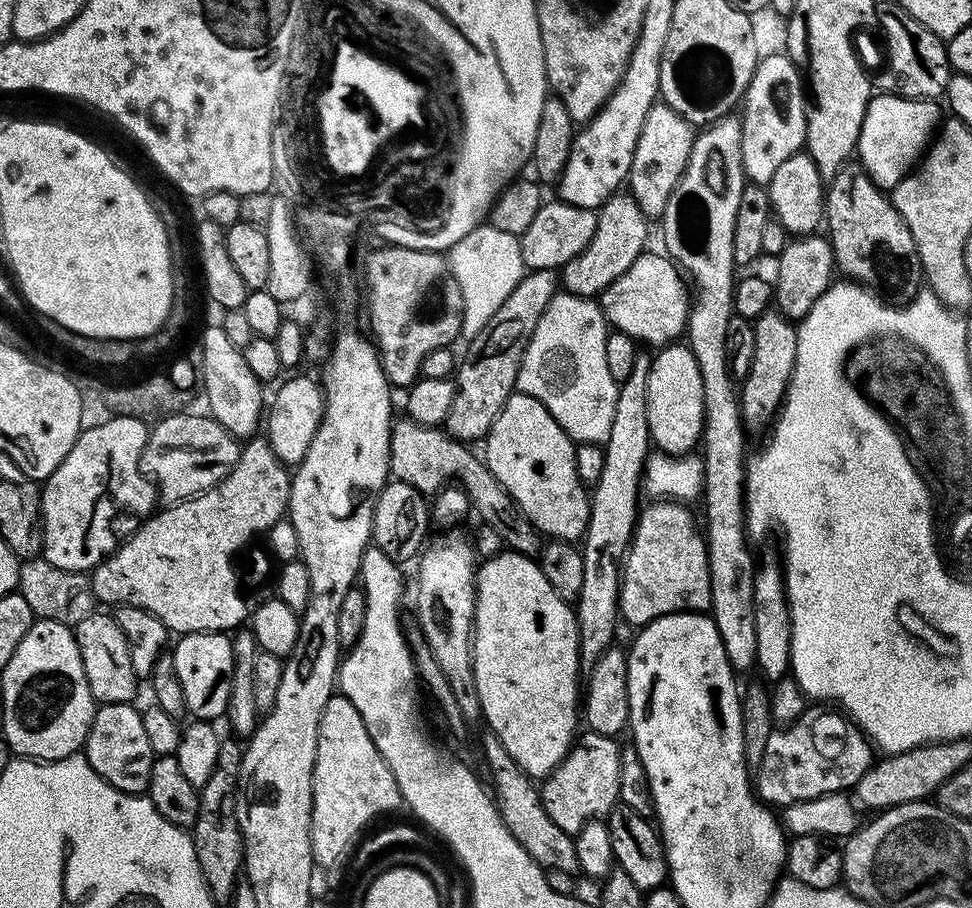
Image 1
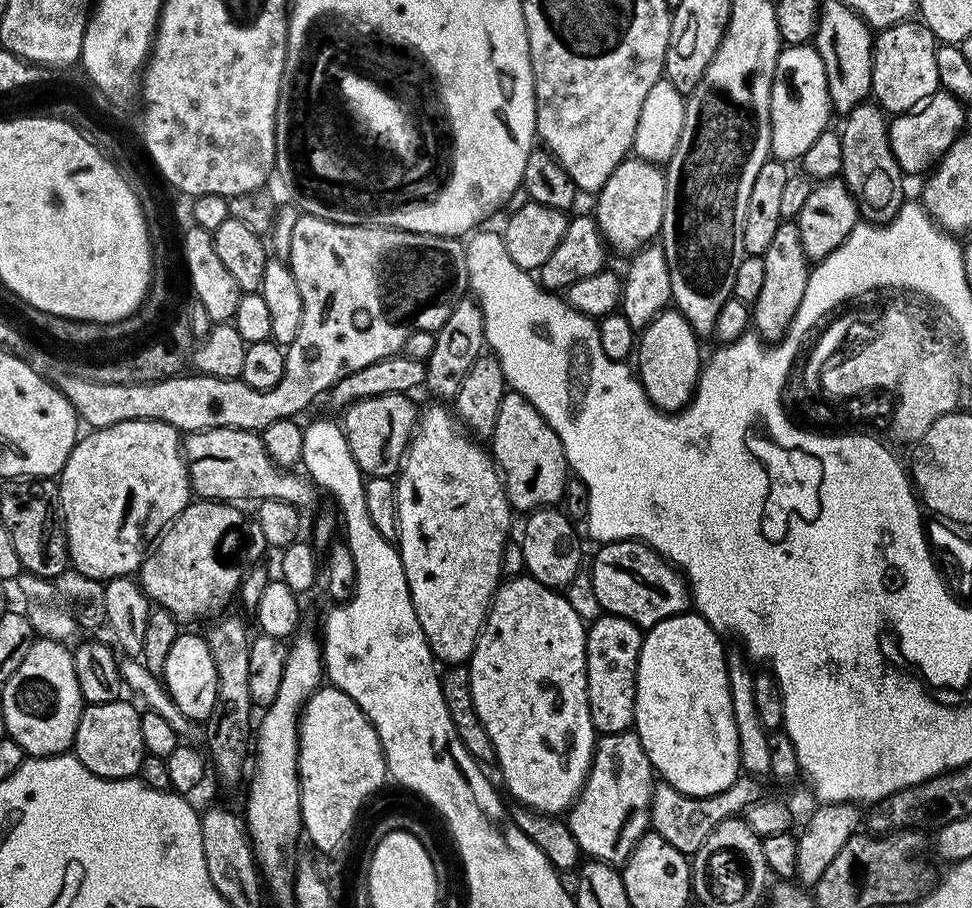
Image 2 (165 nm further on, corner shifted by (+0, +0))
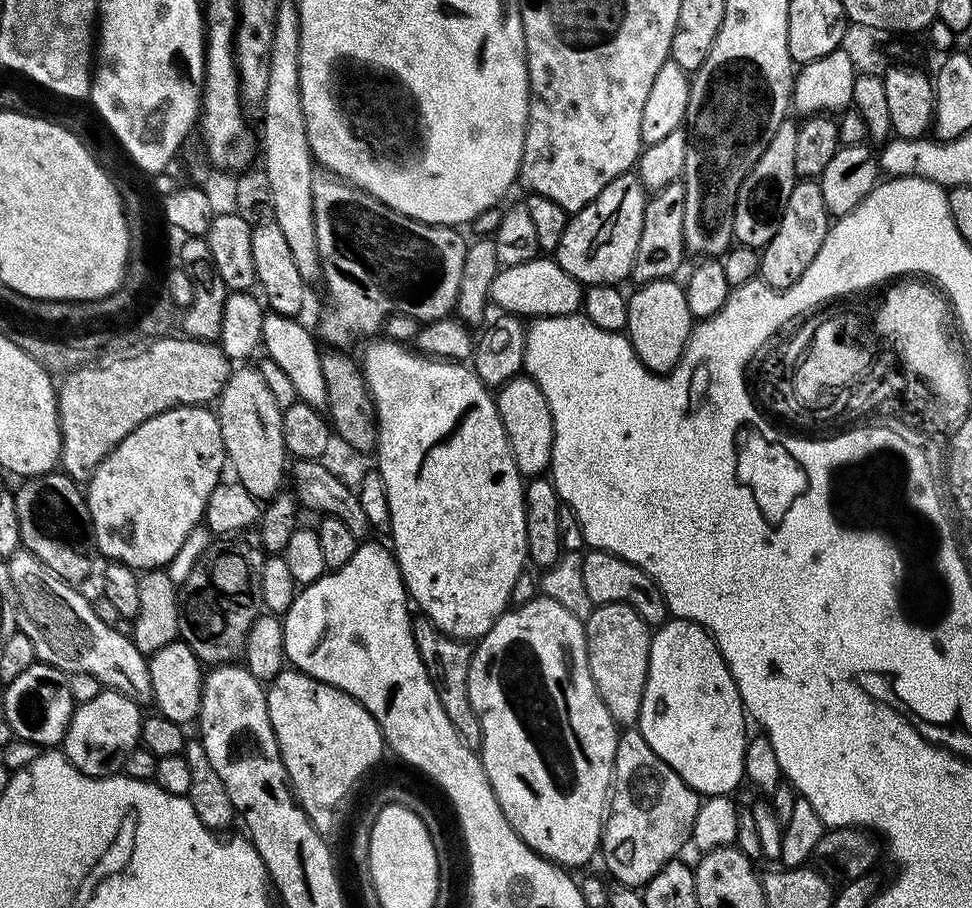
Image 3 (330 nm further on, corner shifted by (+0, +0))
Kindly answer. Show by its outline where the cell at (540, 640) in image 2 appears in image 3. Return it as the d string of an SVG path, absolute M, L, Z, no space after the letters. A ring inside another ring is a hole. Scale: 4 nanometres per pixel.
M543 594L525 605L509 607L490 626L490 630L481 636L472 653L470 678L468 679L470 702L476 711L476 720L482 726L482 742L478 755L483 763L484 772L488 776L490 786L498 798L498 806L510 822L510 826L520 835L522 842L530 846L553 864L559 864L565 869L580 868L593 855L600 851L600 836L604 833L604 818L610 793L612 790L612 771L616 757L616 741L618 739L618 725L610 718L606 706L602 706L602 698L598 698L598 690L594 686L594 678L590 674L588 655L586 654L586 638L584 637L584 621L575 617L570 610L566 610L561 603L552 601Z

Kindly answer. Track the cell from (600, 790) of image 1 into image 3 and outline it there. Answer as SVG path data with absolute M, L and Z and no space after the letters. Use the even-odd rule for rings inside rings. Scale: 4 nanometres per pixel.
M621 731L616 741L612 790L604 818L604 833L600 836L599 855L604 856L604 864L609 872L607 875L632 889L643 889L650 878L654 878L664 864L677 859L684 844L686 848L691 841L694 814L698 814L700 802L698 793L669 764L664 764L654 750L650 750L640 731Z

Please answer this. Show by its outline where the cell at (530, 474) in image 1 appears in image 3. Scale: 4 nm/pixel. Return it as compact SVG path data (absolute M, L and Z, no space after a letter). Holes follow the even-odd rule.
M521 374L503 384L495 393L494 399L521 477L536 478L547 473L552 462L554 422L550 406L546 402L546 394L542 394L531 376Z

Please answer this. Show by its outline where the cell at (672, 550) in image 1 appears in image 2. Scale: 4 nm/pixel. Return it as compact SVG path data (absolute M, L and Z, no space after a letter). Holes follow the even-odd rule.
M615 540L597 547L590 573L594 594L605 613L621 616L647 630L671 616L690 608L688 581L675 564L669 564L649 544L641 540Z

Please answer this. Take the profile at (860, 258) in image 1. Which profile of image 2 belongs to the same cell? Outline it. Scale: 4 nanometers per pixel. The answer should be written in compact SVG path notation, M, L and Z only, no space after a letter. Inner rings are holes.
M865 102L854 106L843 117L844 125L838 128L842 142L842 170L840 176L850 194L856 200L859 215L874 224L887 224L898 214L906 202L904 196L905 173L901 172L890 150L888 138L889 117L875 102Z

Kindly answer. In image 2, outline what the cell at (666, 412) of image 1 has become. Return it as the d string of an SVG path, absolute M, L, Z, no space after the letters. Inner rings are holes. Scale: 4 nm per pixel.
M675 310L660 312L654 322L647 324L639 333L638 347L634 352L635 367L648 400L660 411L679 412L692 401L702 367L699 343L701 341L690 322L686 322L684 315Z

